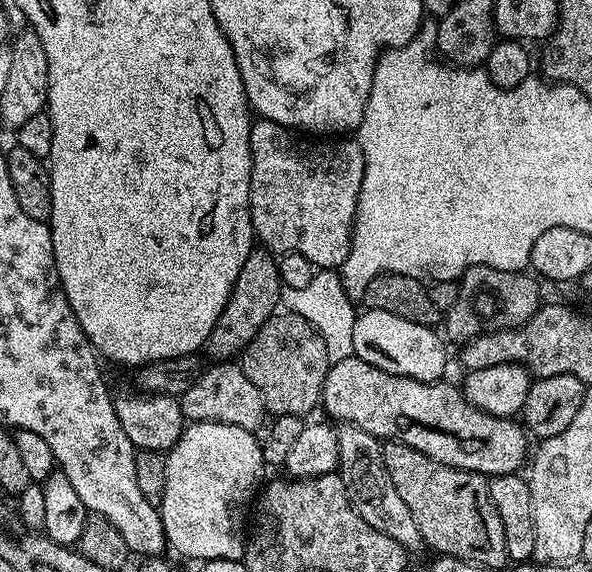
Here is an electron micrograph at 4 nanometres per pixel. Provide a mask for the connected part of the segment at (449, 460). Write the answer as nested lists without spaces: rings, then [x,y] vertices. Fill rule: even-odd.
[[[353,353],[347,355],[347,359],[335,358],[331,362],[322,386],[320,407],[331,415],[329,416],[331,420],[338,423],[351,423],[372,433],[380,441],[403,443],[444,465],[468,469],[487,477],[512,475],[523,470],[528,459],[528,451],[526,455],[528,435],[521,422],[492,417],[476,409],[462,396],[461,390],[455,384],[453,387],[452,384],[446,383],[447,381],[421,383],[415,379],[393,375],[384,369],[376,369],[368,365],[368,361],[359,359]]]

